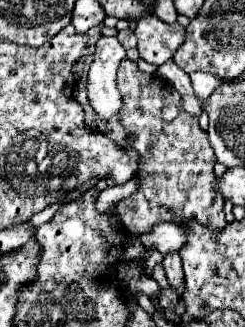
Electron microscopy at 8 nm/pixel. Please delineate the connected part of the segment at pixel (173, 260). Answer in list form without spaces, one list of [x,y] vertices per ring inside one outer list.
[[[174,253],[174,255],[168,255],[164,257],[164,263],[162,263],[164,271],[166,271],[166,277],[172,285],[172,289],[178,289],[182,283],[184,283],[184,275],[182,275],[182,261],[180,261],[180,255]]]

